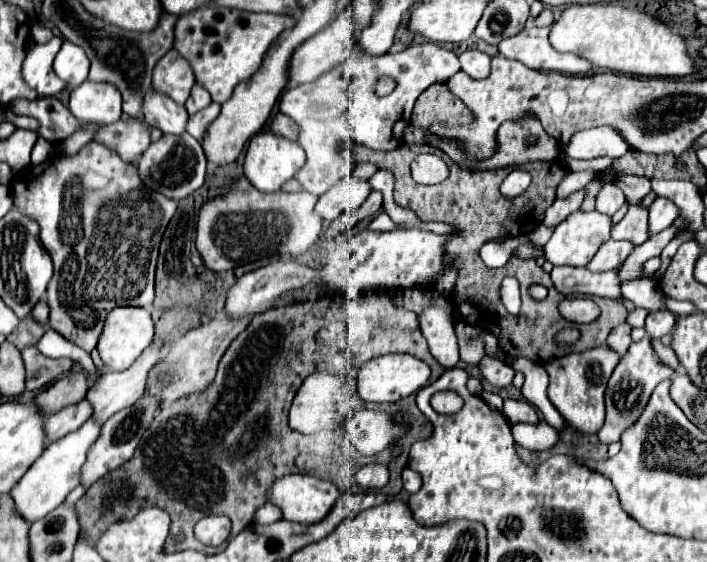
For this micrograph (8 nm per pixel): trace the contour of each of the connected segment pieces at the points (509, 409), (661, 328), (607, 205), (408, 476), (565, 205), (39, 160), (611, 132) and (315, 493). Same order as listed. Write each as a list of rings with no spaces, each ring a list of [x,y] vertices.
[[[505,399],[503,401],[503,415],[507,417],[509,423],[535,423],[537,413],[535,409],[525,403],[525,401],[515,401],[515,399]]]
[[[657,311],[657,313],[649,313],[647,321],[645,321],[645,329],[651,337],[659,339],[661,335],[669,333],[675,325],[675,317],[669,311]]]
[[[605,185],[601,189],[601,193],[597,195],[597,209],[601,213],[607,213],[607,215],[613,215],[615,211],[619,211],[623,205],[623,193],[619,187],[615,185]]]
[[[405,467],[405,471],[403,471],[403,489],[405,489],[407,493],[417,493],[417,491],[421,489],[421,479],[419,479],[419,475],[417,475],[415,471],[411,471],[409,467]]]
[[[575,191],[565,199],[555,199],[551,207],[547,207],[545,217],[543,217],[543,225],[545,227],[555,227],[559,225],[569,213],[573,213],[575,209],[579,209],[583,203],[583,191]]]
[[[39,137],[37,143],[35,143],[35,147],[33,147],[33,153],[31,153],[31,164],[42,164],[49,159],[51,153],[53,153],[53,145],[49,141],[45,141],[43,137]]]
[[[607,127],[577,131],[571,137],[569,145],[565,147],[565,155],[569,155],[571,159],[581,159],[581,161],[589,161],[589,159],[597,159],[597,157],[619,159],[627,151],[629,151],[629,147],[619,137],[619,133],[615,133],[615,129],[607,129]]]
[[[301,473],[283,475],[283,477],[275,479],[271,483],[271,487],[267,489],[267,501],[271,505],[275,505],[287,521],[303,523],[303,525],[313,525],[313,523],[321,521],[331,511],[331,507],[335,505],[335,501],[339,497],[341,497],[341,491],[335,483],[315,477],[315,475],[301,475]]]

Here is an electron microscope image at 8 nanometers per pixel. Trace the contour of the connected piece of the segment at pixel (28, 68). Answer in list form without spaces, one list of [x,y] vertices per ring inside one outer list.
[[[53,37],[45,45],[35,43],[33,49],[25,57],[23,79],[27,81],[27,85],[31,85],[31,89],[41,93],[43,97],[57,95],[67,87],[67,83],[61,81],[53,71],[53,59],[55,59],[61,43],[63,43],[61,37]]]

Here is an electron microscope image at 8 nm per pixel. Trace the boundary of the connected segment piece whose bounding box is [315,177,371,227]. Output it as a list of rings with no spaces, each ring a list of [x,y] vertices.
[[[345,177],[319,197],[315,209],[323,217],[323,223],[327,227],[341,213],[357,209],[369,197],[369,193],[371,193],[371,185],[367,179]]]

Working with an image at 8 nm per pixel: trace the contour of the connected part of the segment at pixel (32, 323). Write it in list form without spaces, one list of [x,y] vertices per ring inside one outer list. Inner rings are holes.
[[[33,315],[21,319],[17,329],[7,335],[7,341],[11,341],[17,349],[25,349],[29,345],[37,345],[41,335],[47,331],[47,325],[41,325],[33,319]]]

